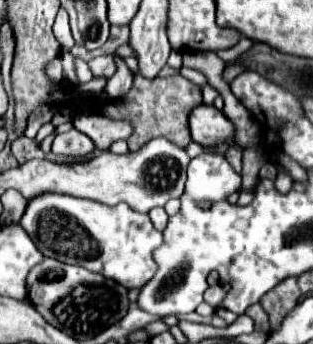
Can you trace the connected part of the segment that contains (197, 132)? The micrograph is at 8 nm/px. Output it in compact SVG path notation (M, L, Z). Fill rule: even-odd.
M199 104L189 114L189 128L193 142L209 148L227 138L233 138L233 124L215 106Z

